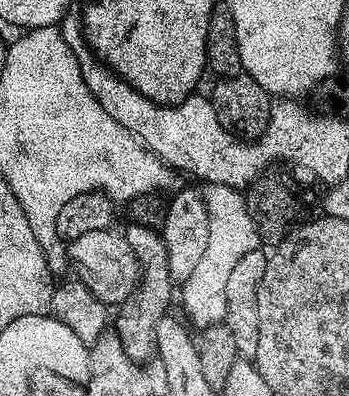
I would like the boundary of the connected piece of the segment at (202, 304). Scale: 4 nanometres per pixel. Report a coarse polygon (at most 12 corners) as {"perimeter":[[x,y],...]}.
{"perimeter":[[206,184],[211,235],[179,303],[198,327],[227,315],[227,278],[258,248],[241,189]]}

